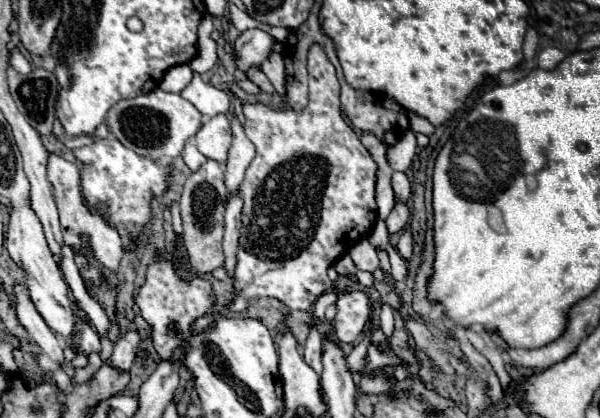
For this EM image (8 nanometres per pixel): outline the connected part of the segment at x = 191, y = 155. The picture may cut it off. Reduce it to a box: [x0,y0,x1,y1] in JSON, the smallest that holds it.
[181,144,207,172]

